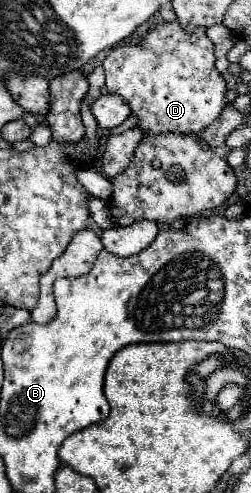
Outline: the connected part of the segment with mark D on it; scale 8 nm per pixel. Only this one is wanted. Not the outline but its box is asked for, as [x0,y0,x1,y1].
[102,20,226,136]

